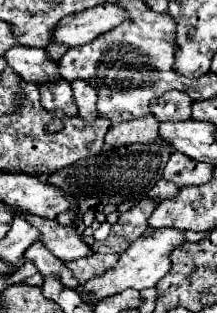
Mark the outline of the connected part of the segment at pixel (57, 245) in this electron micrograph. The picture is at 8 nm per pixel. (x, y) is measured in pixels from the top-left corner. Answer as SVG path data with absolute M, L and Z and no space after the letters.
M28 214L26 220L30 220L30 224L34 224L40 230L40 240L60 260L72 262L72 260L86 258L92 254L90 244L86 244L72 226L64 226L56 220L40 218L34 214Z

